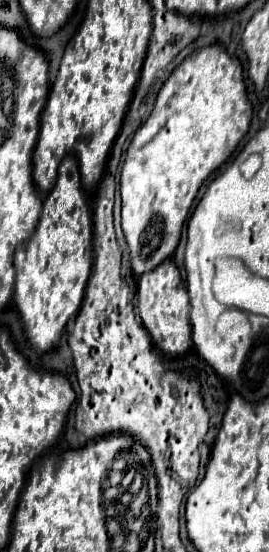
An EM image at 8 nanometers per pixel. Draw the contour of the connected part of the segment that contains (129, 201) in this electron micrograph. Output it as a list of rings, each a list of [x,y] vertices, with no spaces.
[[[219,43],[195,49],[181,61],[163,83],[147,121],[135,133],[121,171],[123,199],[123,233],[131,249],[131,265],[137,275],[155,269],[175,253],[183,223],[201,183],[219,169],[247,135],[253,117],[253,105],[247,97],[243,67]]]

